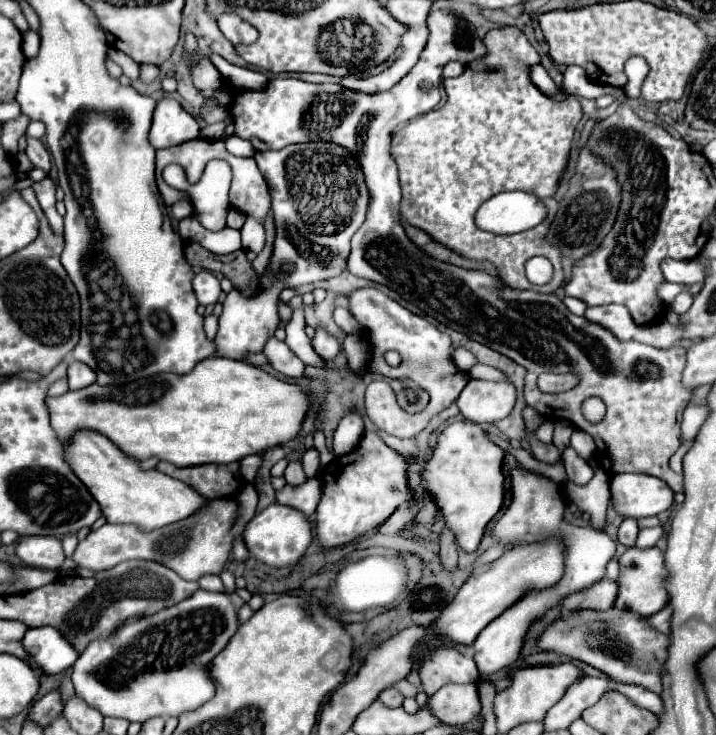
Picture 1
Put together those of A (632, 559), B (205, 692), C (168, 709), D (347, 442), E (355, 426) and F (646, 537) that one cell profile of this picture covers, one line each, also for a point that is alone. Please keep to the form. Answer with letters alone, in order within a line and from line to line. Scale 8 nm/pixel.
A
B C
D E
F

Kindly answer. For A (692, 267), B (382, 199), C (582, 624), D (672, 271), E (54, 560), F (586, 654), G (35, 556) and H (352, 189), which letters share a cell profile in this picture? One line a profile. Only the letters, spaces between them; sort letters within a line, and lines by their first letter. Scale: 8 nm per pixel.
A D
B
C F
E G
H

